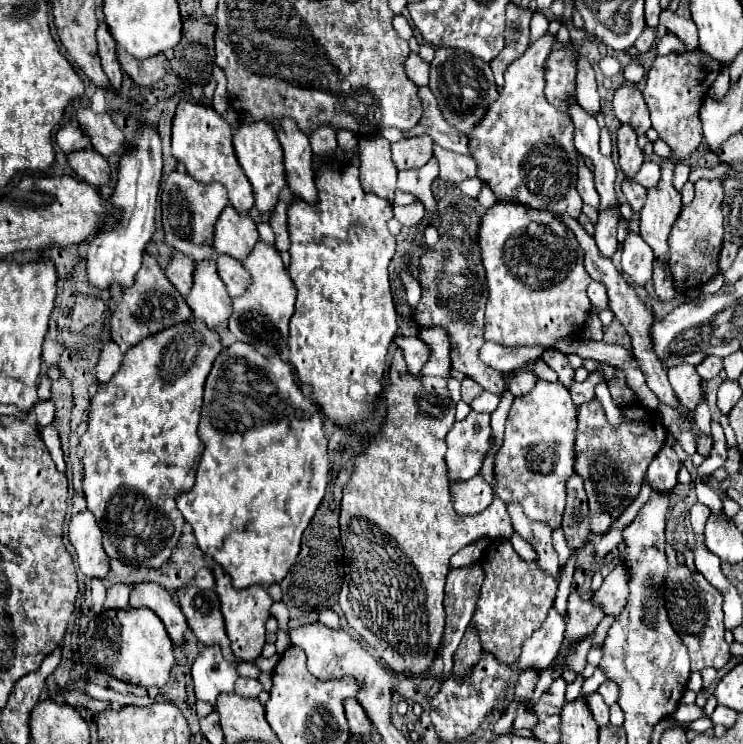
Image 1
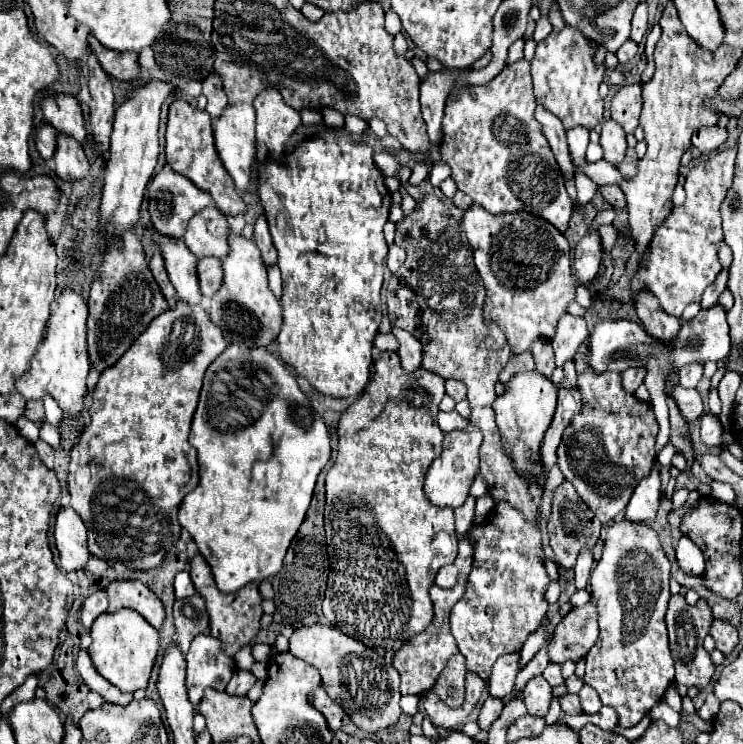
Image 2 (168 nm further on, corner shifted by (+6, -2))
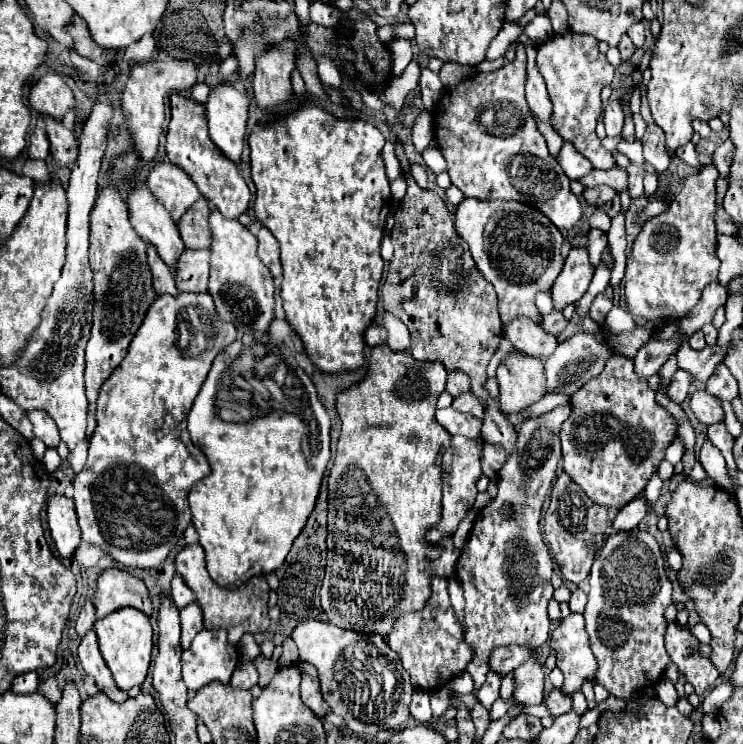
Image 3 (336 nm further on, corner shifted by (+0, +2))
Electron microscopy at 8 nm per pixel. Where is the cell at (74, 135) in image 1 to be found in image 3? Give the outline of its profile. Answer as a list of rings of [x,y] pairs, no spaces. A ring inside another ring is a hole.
[[[36,128],[36,130],[32,132],[32,136],[30,136],[28,158],[30,158],[30,160],[46,160],[48,148],[50,148],[50,144],[48,144],[48,138],[46,138],[44,130],[42,130],[42,128]]]

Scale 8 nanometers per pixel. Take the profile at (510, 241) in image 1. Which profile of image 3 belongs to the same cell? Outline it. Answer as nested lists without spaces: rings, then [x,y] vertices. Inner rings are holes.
[[[464,198],[456,212],[454,212],[454,226],[456,232],[460,234],[460,238],[464,238],[464,242],[470,246],[470,254],[480,270],[480,274],[494,286],[496,294],[498,294],[498,310],[500,310],[500,318],[502,324],[512,322],[518,316],[528,316],[534,322],[538,322],[540,312],[534,306],[534,296],[538,292],[550,292],[552,282],[558,278],[562,266],[564,266],[564,258],[560,254],[564,236],[560,234],[560,230],[556,226],[552,226],[552,222],[544,216],[534,212],[530,206],[520,204],[520,202],[506,202],[506,200],[476,200],[476,198]]]

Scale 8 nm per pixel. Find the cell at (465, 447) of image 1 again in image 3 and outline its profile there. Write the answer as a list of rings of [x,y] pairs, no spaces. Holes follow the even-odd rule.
[[[452,436],[448,450],[442,454],[442,518],[432,530],[428,530],[428,534],[424,536],[426,542],[438,544],[442,536],[452,536],[452,532],[456,532],[456,526],[470,512],[476,500],[476,482],[480,476],[480,442],[470,442],[470,438]]]

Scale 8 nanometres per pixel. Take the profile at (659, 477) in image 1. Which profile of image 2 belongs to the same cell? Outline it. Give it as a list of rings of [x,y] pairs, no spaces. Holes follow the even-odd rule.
[[[654,462],[650,474],[642,478],[642,482],[636,486],[628,506],[626,506],[626,518],[632,522],[652,522],[662,498],[660,492],[662,480],[660,480],[660,464]]]

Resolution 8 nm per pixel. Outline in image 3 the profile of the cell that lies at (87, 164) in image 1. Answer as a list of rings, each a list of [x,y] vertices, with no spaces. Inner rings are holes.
[[[44,116],[44,120],[46,120],[46,136],[50,142],[52,156],[56,158],[58,164],[72,166],[78,156],[78,140],[76,140],[74,132],[64,128],[64,124],[60,120],[48,118],[48,116]]]

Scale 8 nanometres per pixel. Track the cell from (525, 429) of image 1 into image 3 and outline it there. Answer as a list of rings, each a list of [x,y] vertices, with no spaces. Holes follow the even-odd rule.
[[[510,352],[496,372],[500,404],[504,412],[518,412],[544,398],[544,366],[540,358],[524,352]]]

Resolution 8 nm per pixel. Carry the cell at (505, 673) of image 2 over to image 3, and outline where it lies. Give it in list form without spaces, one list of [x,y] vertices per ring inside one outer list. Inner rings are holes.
[[[488,672],[486,676],[486,682],[482,684],[482,688],[478,690],[478,702],[490,710],[490,706],[494,704],[494,700],[498,698],[498,692],[500,692],[500,682],[502,678],[498,674],[492,674]]]

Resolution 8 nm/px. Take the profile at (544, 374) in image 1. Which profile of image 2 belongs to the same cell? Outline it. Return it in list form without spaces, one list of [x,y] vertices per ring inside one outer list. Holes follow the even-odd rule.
[[[530,352],[514,354],[510,358],[510,362],[506,364],[506,368],[502,370],[500,382],[506,384],[506,382],[510,382],[510,378],[514,378],[514,374],[518,374],[518,372],[532,372],[532,370],[536,370],[536,366],[534,366],[534,358],[532,358]]]

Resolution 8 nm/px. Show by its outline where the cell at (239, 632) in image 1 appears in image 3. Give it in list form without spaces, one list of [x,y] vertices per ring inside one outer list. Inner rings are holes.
[[[200,544],[186,546],[176,554],[176,572],[182,576],[186,586],[196,594],[196,602],[200,604],[204,612],[204,628],[224,628],[228,632],[228,642],[238,644],[242,634],[246,632],[266,632],[270,626],[268,618],[268,584],[264,576],[254,576],[246,584],[238,588],[222,588],[206,572],[206,562],[204,562],[204,550]]]

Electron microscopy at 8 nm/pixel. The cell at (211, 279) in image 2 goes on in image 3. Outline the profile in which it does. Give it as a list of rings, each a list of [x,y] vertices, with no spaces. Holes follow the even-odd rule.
[[[184,250],[176,260],[174,278],[180,292],[206,292],[210,276],[210,252],[208,250]]]

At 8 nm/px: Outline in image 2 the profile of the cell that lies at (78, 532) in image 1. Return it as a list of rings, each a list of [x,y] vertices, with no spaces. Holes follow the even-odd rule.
[[[60,508],[56,516],[56,548],[60,552],[60,566],[66,572],[78,572],[86,568],[90,560],[90,552],[86,548],[86,526],[82,526],[82,518],[72,508]]]

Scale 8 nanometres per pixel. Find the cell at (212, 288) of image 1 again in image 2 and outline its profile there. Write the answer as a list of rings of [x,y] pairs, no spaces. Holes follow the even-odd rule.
[[[162,236],[160,242],[162,242],[162,256],[166,262],[166,272],[170,276],[170,282],[176,288],[178,298],[190,306],[200,304],[202,292],[200,292],[198,276],[196,276],[198,258],[190,254],[184,242],[178,242],[166,236]]]

